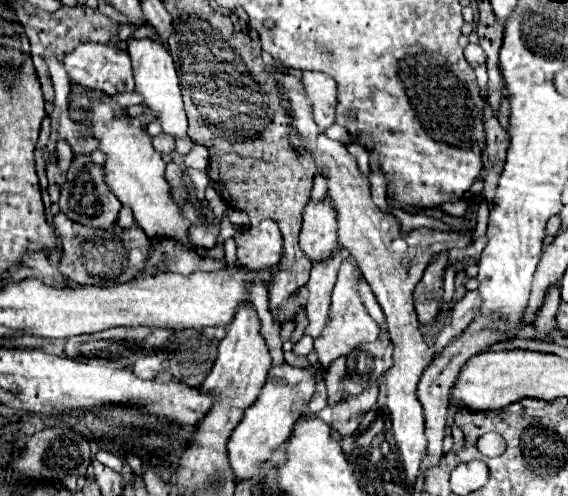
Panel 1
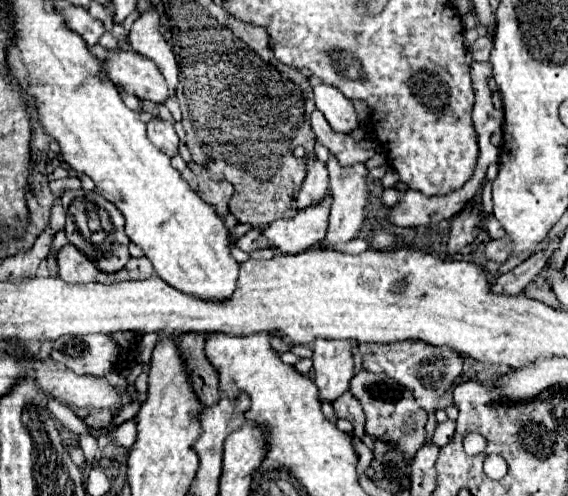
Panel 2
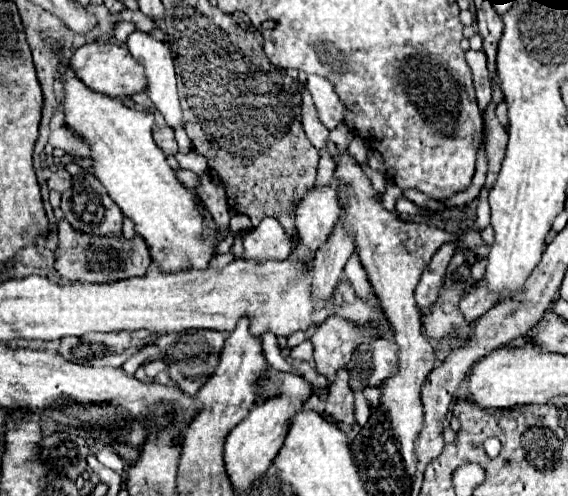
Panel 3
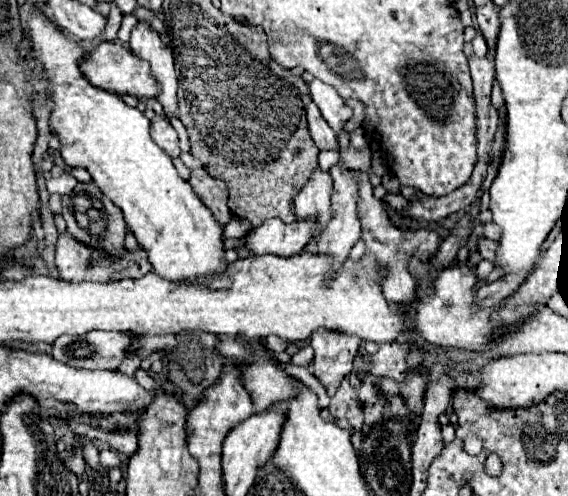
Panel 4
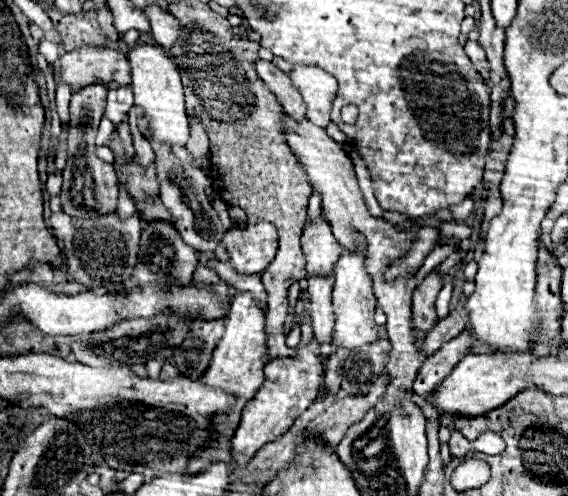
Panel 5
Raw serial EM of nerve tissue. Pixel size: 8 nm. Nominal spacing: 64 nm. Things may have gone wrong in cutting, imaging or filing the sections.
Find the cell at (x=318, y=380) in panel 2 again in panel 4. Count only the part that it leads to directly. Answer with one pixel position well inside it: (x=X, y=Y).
(x=334, y=352)

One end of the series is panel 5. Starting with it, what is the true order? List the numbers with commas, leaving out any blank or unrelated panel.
5, 1, 3, 4, 2

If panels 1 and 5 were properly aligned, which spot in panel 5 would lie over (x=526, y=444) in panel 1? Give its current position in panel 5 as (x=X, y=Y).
(x=526, y=444)

